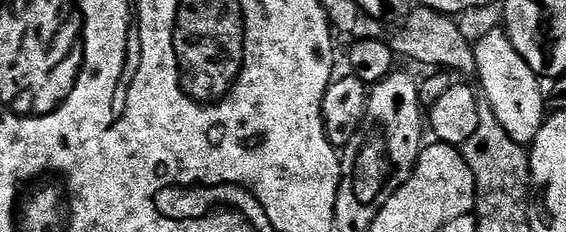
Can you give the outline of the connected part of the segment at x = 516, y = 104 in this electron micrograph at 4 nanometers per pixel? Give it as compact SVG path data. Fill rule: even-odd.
M496 27L473 45L475 58L472 61L478 72L480 90L485 101L494 110L498 122L514 142L530 146L544 125L547 99L541 77L534 74L526 60L514 49L508 33Z

